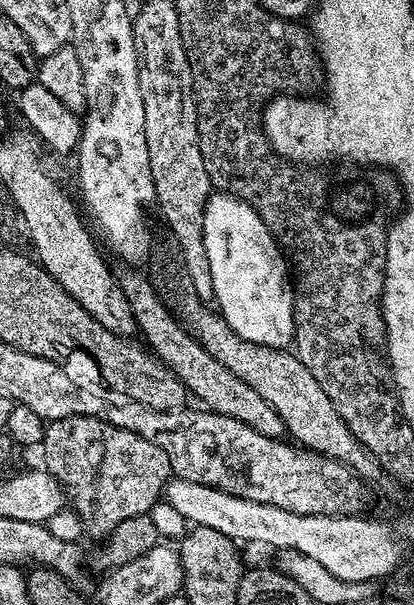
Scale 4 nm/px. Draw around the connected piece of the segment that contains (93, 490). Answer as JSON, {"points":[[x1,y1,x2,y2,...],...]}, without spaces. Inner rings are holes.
{"points":[[90,415,52,420,39,451,45,454,44,470,61,484,68,506,77,510,93,541,105,539,121,521,149,513,173,475,167,453,155,441]]}

